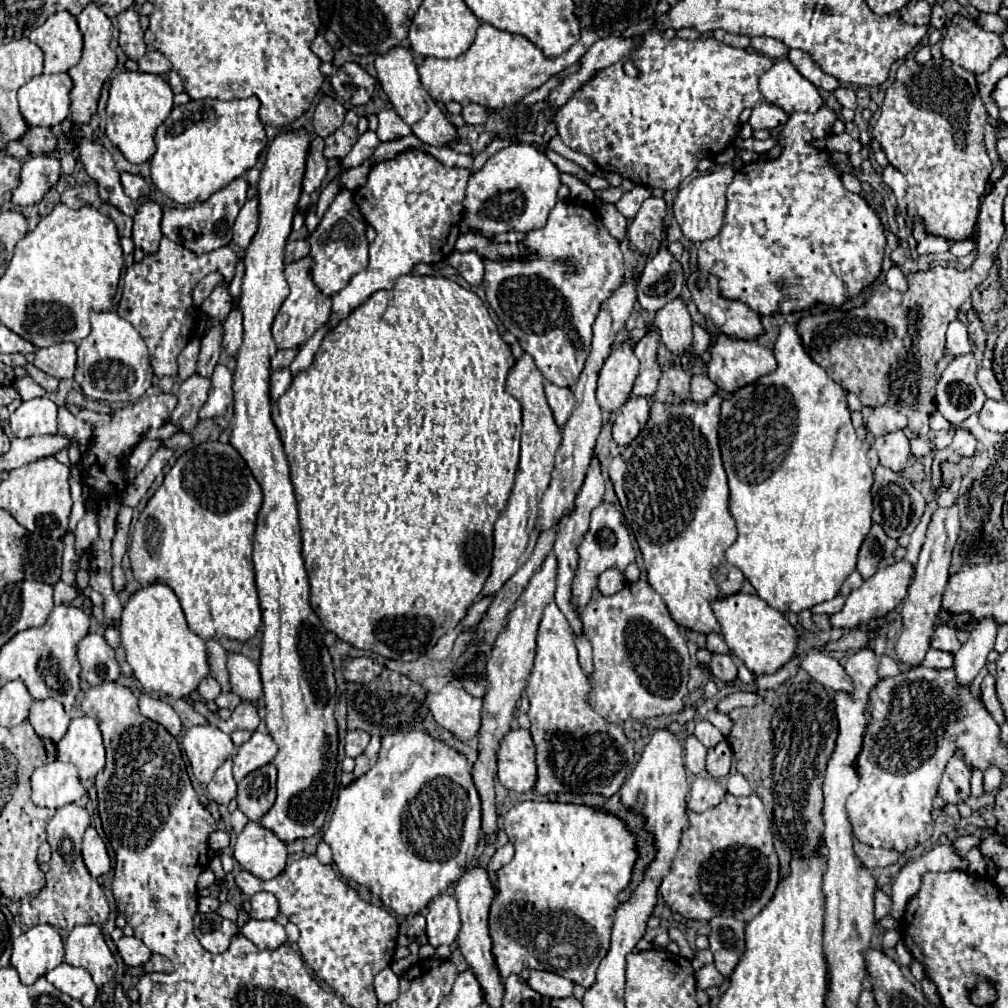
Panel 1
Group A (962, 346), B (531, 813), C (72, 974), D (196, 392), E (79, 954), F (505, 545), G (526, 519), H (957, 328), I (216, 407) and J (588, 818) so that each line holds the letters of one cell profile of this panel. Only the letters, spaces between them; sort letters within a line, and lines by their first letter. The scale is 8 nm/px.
A H
B J
C
D
E
F G
I

